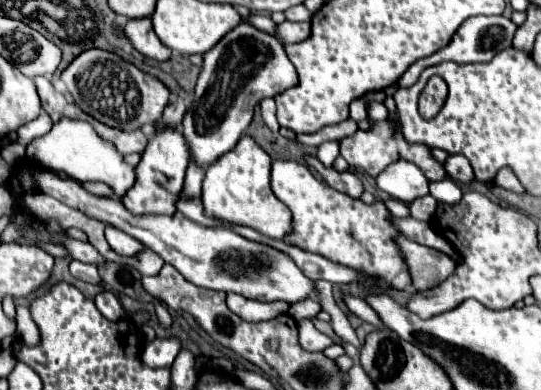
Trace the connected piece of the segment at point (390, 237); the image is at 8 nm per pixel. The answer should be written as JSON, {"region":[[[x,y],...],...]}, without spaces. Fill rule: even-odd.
{"region":[[[273,161],[271,187],[275,197],[279,197],[279,201],[283,201],[293,213],[291,231],[283,239],[285,243],[359,271],[369,287],[403,291],[411,285],[409,267],[397,245],[401,233],[391,223],[393,215],[383,201],[367,205],[361,199],[343,195],[327,183],[317,181],[307,165],[295,161]]]}

